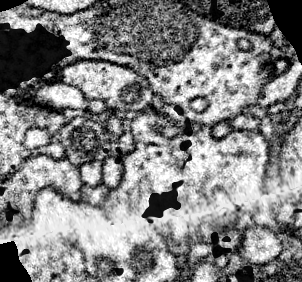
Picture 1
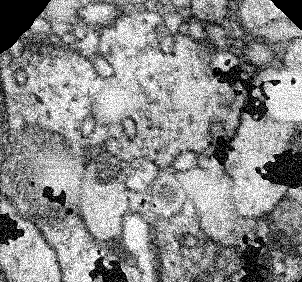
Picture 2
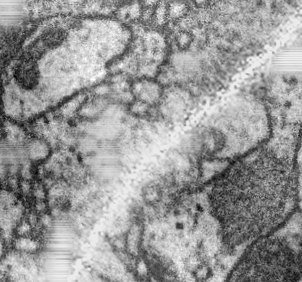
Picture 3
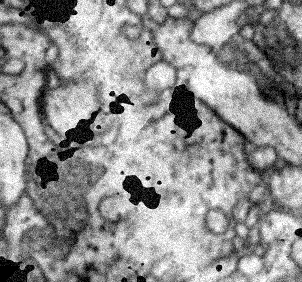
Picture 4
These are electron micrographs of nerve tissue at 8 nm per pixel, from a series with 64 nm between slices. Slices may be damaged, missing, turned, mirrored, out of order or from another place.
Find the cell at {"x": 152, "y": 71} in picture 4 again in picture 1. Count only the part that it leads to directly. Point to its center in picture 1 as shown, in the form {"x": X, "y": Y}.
{"x": 91, "y": 172}

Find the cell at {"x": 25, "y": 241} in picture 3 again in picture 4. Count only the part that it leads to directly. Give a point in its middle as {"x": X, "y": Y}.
{"x": 248, "y": 263}

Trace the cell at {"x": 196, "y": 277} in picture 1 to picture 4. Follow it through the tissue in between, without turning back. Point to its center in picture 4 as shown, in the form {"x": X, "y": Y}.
{"x": 259, "y": 160}

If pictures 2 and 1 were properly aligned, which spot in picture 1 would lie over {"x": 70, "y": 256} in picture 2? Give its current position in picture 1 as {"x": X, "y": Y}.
{"x": 63, "y": 27}

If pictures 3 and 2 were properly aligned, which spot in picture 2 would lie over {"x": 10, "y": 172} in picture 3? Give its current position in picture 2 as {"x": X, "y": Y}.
{"x": 227, "y": 28}

